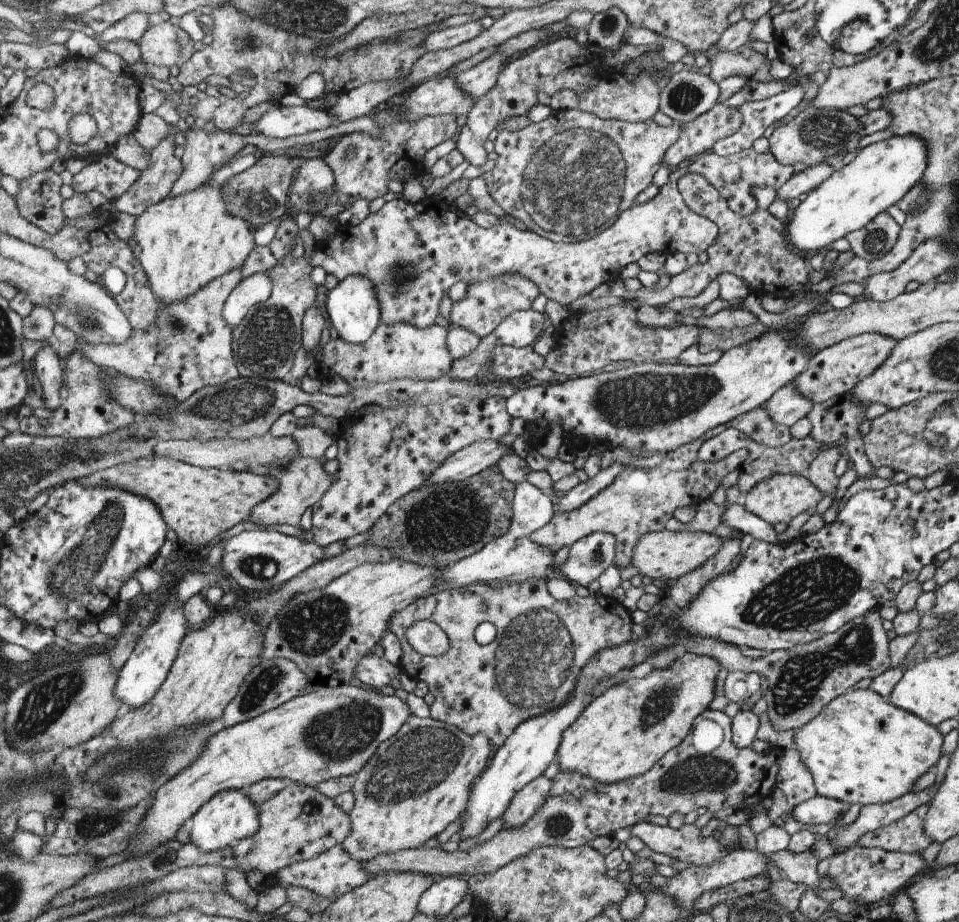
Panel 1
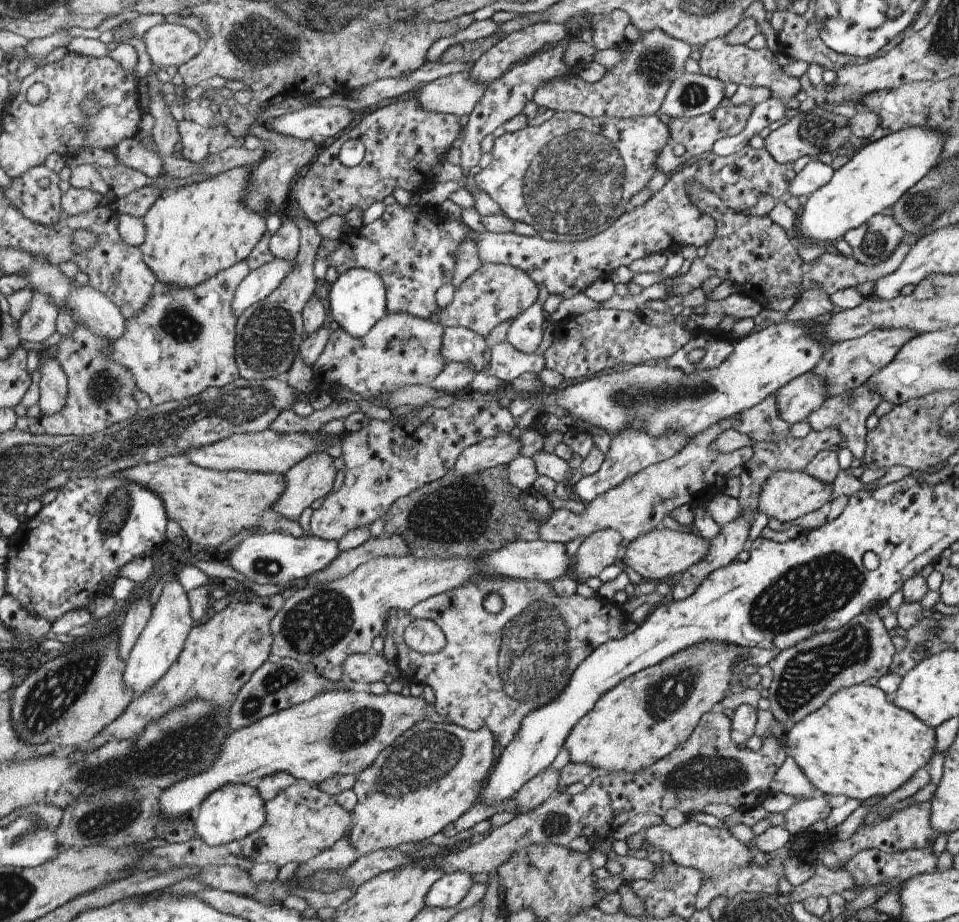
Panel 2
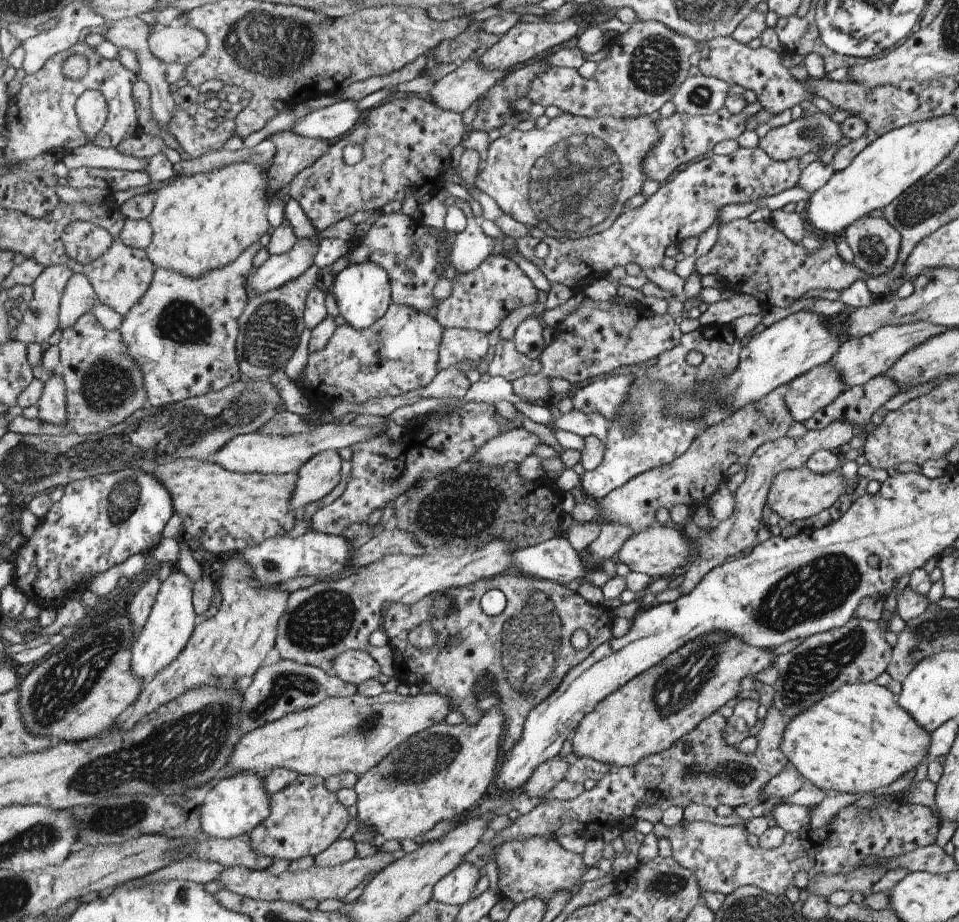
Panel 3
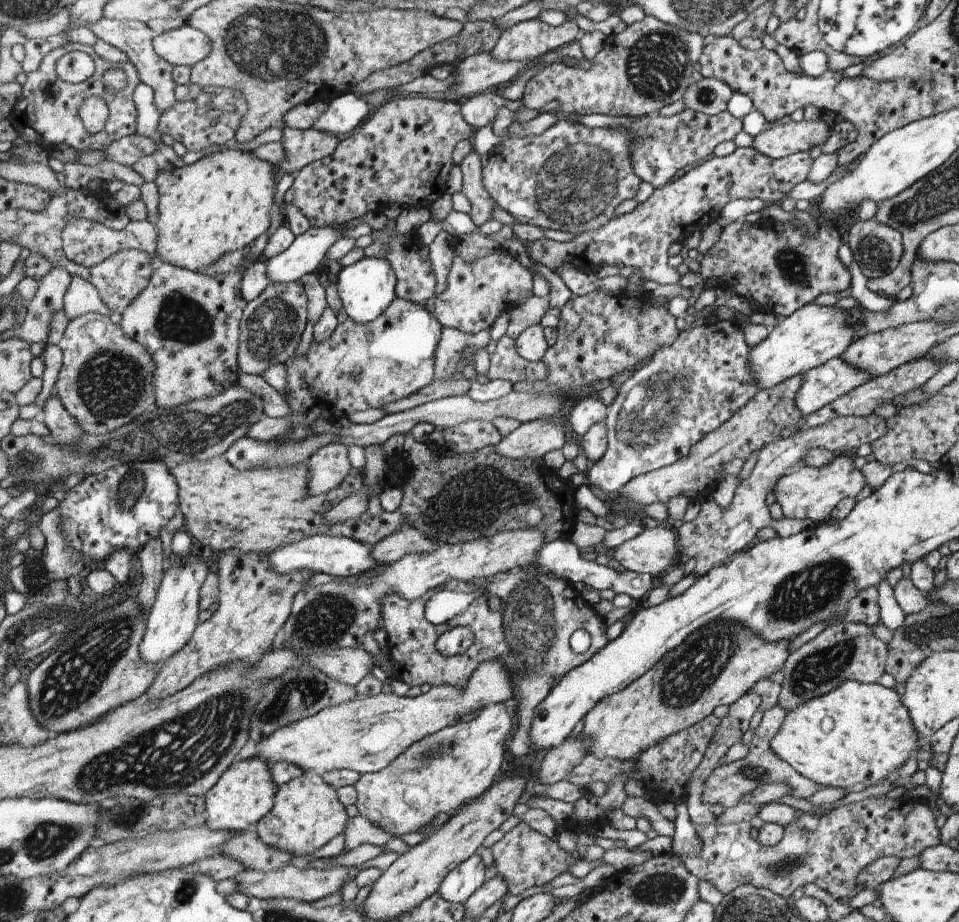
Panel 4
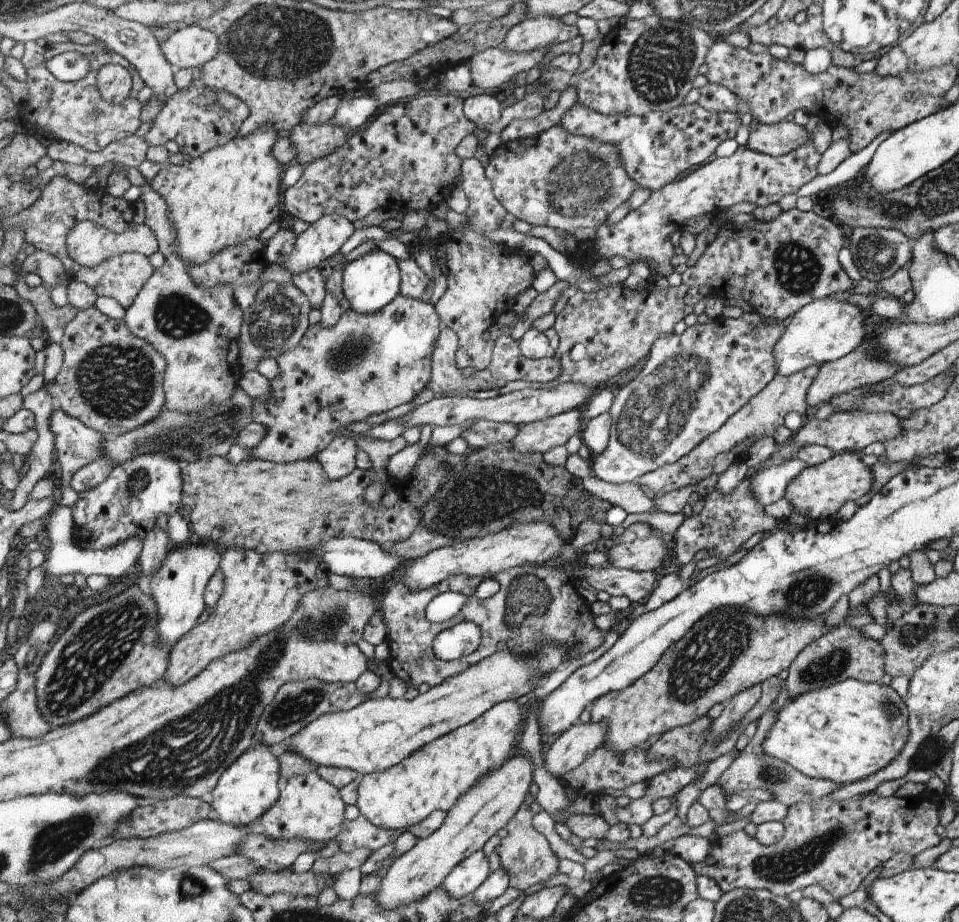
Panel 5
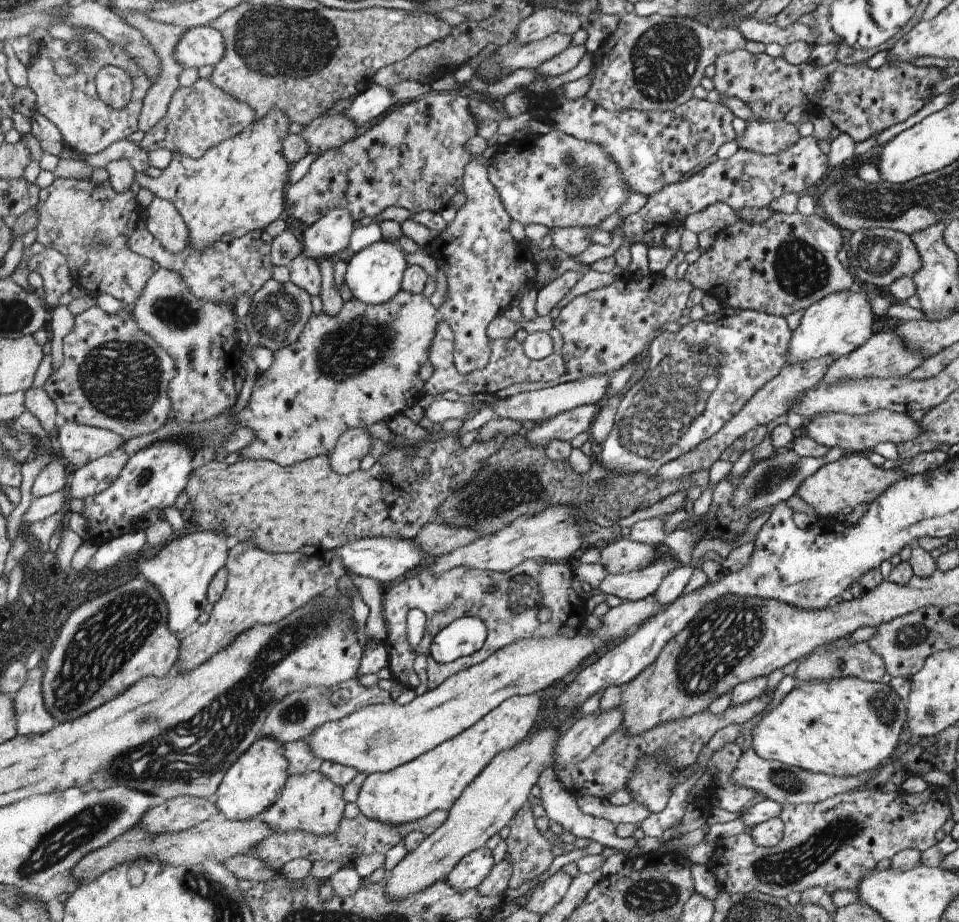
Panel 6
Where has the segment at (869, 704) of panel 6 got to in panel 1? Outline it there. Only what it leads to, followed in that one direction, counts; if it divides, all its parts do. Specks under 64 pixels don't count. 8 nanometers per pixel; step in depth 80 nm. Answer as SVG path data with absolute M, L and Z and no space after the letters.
M852 688L835 696L822 712L794 731L793 748L809 770L816 795L850 805L887 804L911 790L914 782L933 767L941 756L941 732L917 716L904 712L871 690Z

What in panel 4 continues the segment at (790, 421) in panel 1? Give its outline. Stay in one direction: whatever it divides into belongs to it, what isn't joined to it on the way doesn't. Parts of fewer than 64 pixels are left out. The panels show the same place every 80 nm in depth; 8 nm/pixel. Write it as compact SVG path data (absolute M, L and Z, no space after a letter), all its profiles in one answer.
M836 357L803 374L793 402L804 418L869 380L867 372L857 370Z

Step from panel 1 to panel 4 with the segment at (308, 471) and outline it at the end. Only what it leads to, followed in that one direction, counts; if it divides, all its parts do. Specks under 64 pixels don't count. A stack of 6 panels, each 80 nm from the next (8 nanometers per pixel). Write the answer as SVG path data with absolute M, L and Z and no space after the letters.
M331 442L321 448L310 458L308 465L311 468L309 496L327 494L339 488L353 469L349 448L339 442Z

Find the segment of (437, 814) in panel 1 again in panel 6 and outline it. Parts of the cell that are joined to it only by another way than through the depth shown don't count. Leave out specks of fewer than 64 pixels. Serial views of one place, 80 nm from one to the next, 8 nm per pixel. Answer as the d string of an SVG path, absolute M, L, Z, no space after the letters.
M541 692L515 696L503 700L499 706L481 716L473 726L459 732L456 736L437 744L435 748L427 750L423 755L414 760L382 773L369 775L359 794L358 808L360 813L371 820L379 820L383 824L399 826L407 822L423 819L434 812L447 812L461 795L461 792L482 772L483 768L503 750L513 748L521 740L524 740L540 724L537 714L541 708Z

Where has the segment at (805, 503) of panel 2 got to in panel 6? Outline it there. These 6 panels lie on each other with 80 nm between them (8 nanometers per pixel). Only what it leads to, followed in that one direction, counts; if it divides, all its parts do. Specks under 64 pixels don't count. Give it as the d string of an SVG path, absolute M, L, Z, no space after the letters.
M846 452L840 460L829 462L825 466L821 466L817 472L813 472L811 476L807 476L797 486L794 494L813 508L816 517L836 518L840 510L846 506L853 509L857 504L863 504L863 502L869 505L871 500L875 500L877 496L881 496L881 492L885 492L889 488L889 484L903 480L905 476L908 474L901 470L877 468L870 464L868 458L863 458L857 453Z

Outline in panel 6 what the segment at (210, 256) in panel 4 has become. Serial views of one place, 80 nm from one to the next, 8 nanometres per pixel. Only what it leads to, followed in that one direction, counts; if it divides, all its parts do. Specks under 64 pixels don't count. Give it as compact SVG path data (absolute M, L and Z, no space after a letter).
M274 109L255 122L250 129L210 148L201 158L196 159L175 151L160 177L142 172L133 172L132 176L140 188L151 189L157 197L175 204L190 228L190 242L187 246L202 251L210 244L221 240L223 235L239 238L248 232L263 230L281 218L285 210L285 186L289 182L289 161L284 155L289 128L291 123L288 114L283 109Z

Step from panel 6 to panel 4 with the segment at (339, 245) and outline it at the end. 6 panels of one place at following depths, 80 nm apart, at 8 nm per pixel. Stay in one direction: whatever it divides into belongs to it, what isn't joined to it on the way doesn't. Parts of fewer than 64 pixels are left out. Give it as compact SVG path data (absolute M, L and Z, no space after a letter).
M364 223L358 224L354 228L345 228L342 225L323 226L323 228L312 227L311 230L303 235L297 235L295 242L286 252L268 260L266 263L267 278L275 284L298 282L307 274L314 273L319 268L319 264L327 256L329 248L332 248L337 240L341 240L345 236L356 239L359 236L370 235L371 233L370 227Z

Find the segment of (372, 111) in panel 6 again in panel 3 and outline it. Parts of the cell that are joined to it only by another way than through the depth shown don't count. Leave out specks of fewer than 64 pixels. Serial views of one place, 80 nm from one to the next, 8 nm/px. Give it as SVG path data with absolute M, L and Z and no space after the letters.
M341 100L332 106L313 110L295 120L292 131L307 138L333 140L348 135L361 118L361 108L353 100Z

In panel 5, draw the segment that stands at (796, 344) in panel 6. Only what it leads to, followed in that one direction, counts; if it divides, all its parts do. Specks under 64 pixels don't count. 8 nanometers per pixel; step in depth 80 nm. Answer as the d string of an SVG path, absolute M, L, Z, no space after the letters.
M835 298L815 300L799 308L791 316L788 325L783 328L779 340L775 340L773 376L791 376L809 366L820 366L828 361L838 360L858 348L864 338L863 316L857 306L853 306L848 300L835 300Z

